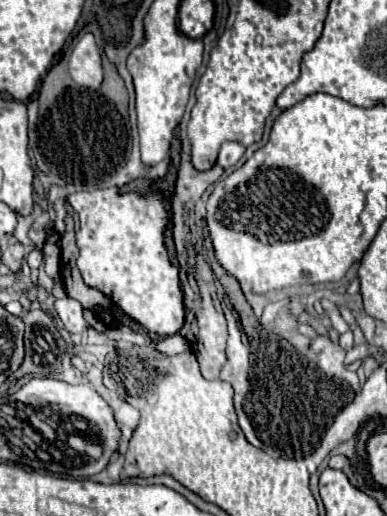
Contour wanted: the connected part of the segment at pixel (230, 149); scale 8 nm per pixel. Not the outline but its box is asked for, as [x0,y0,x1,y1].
[217,141,245,169]

